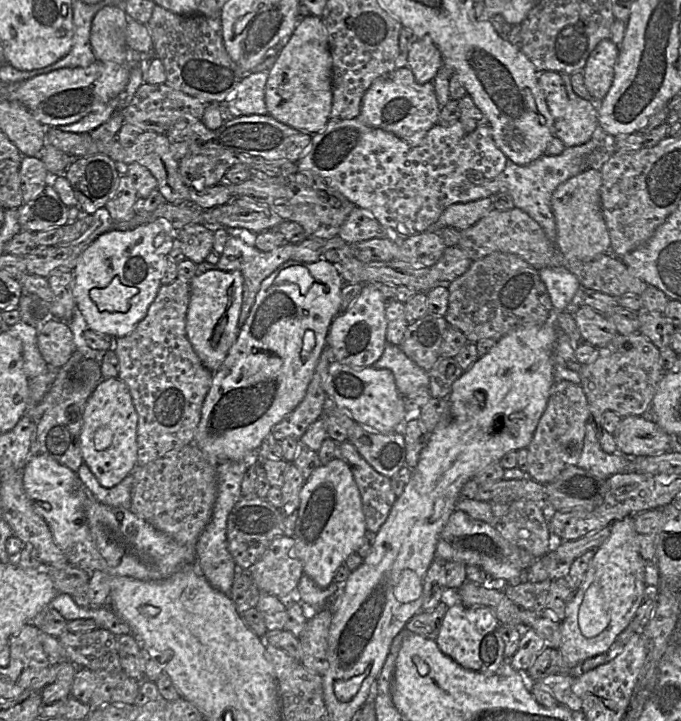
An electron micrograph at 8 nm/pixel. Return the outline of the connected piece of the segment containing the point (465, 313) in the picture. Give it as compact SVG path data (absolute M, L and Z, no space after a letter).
M495 252L472 262L462 276L448 285L449 301L444 318L475 344L481 339L499 340L521 328L539 326L549 317L538 300L539 271L517 255Z

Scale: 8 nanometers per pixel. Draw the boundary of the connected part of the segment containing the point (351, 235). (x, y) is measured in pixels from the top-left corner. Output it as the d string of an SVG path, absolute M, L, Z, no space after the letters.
M354 207L350 212L338 236L348 244L373 238L393 238L370 211L359 207Z

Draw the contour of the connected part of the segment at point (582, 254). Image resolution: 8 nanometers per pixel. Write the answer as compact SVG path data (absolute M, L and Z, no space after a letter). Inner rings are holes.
M587 169L561 183L551 199L557 226L556 246L568 259L591 260L610 253L610 234L601 207L602 177L597 169Z

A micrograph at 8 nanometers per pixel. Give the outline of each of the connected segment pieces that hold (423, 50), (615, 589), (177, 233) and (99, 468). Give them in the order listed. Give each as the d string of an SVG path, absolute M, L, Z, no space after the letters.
M430 36L417 39L411 45L408 67L419 84L433 81L443 64L442 54Z
M634 516L612 522L610 536L595 550L582 584L568 603L565 617L560 622L558 651L572 669L571 673L577 675L583 661L607 653L616 637L627 628L643 603L646 564L637 550Z
M191 224L180 230L173 229L174 239L182 244L184 255L196 265L206 261L213 250L214 232L201 224Z
M118 377L102 378L87 400L80 432L84 463L104 488L112 488L137 465L138 415L127 385Z

